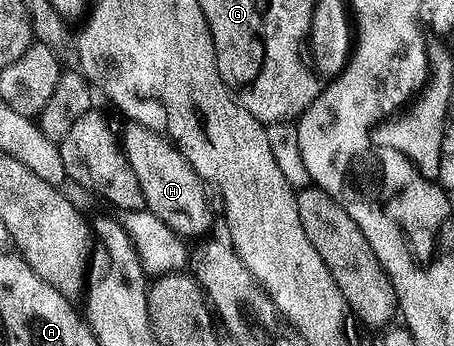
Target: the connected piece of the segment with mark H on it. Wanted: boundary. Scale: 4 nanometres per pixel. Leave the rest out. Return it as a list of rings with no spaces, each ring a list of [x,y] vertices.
[[[131,122],[126,125],[123,136],[121,132],[121,147],[123,153],[127,155],[129,166],[133,166],[133,174],[137,174],[137,182],[141,182],[141,194],[145,194],[147,203],[146,211],[153,213],[165,226],[169,226],[178,236],[184,238],[202,237],[211,228],[213,217],[209,206],[205,202],[205,190],[203,189],[204,181],[193,170],[191,163],[180,154],[179,149],[167,139],[161,132],[154,132],[145,126]]]

